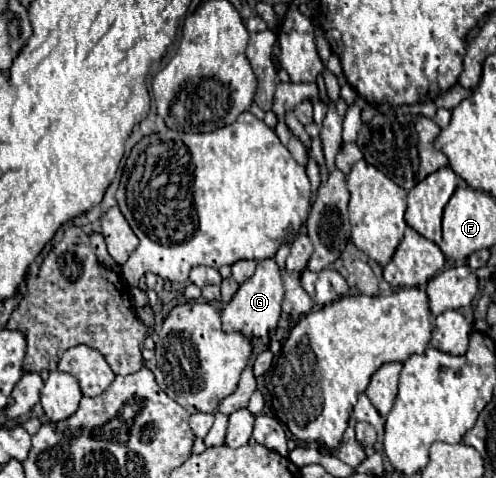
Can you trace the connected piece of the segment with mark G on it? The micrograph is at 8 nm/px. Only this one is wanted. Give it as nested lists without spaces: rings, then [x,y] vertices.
[[[274,259],[258,261],[256,273],[244,285],[240,285],[232,301],[222,309],[222,331],[242,333],[248,339],[272,335],[280,321],[282,299],[284,299],[284,287],[282,287],[278,265],[274,263]]]

